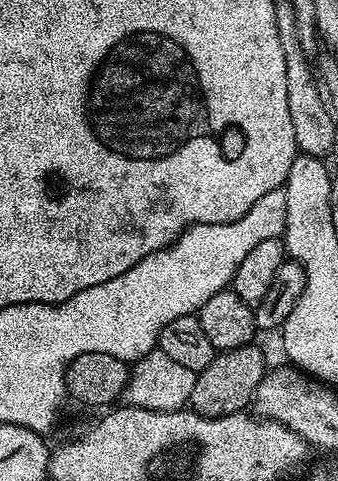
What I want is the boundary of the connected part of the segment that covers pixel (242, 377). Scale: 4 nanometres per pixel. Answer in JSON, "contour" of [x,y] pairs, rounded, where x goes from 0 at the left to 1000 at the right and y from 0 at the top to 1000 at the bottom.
{"contour":[[[743,713],[636,732],[627,755],[615,755],[615,763],[604,763],[604,771],[592,771],[577,788],[559,832],[571,857],[607,867],[660,867],[743,848],[751,815],[793,773],[787,742],[757,719],[760,715]]]}

